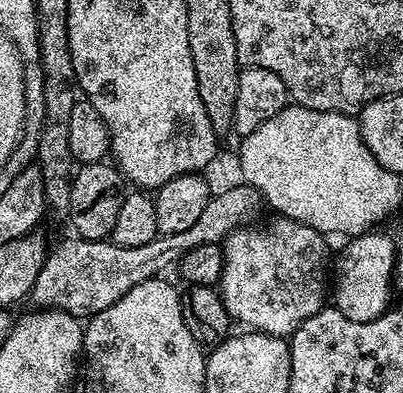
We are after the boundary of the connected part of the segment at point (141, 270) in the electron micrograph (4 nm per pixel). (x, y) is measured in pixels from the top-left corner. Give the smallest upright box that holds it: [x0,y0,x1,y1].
[31,184,263,316]

